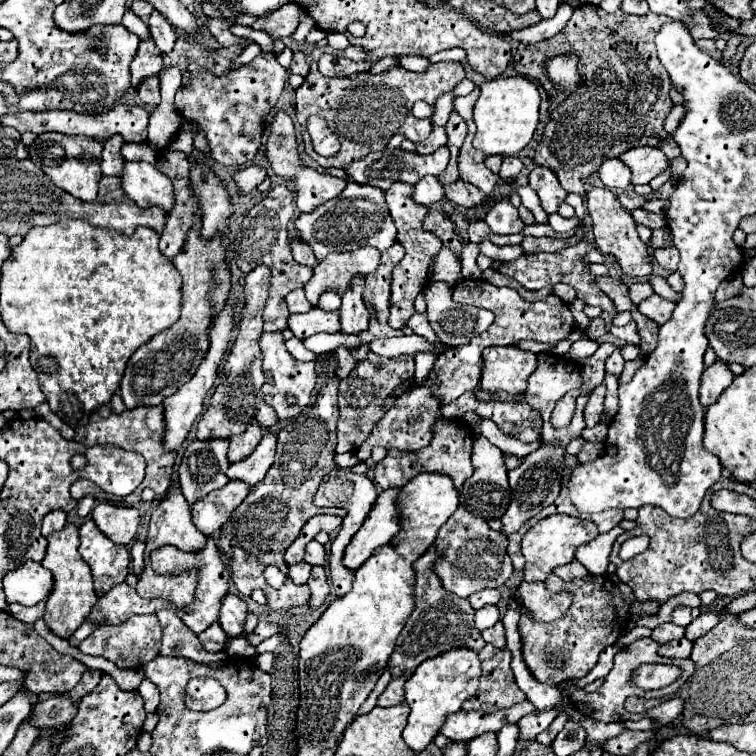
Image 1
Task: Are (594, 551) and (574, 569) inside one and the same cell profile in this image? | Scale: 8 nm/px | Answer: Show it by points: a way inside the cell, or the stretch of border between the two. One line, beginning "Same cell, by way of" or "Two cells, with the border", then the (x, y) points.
Two cells, with the border (576, 559), (579, 560), (579, 562), (581, 562), (581, 564), (583, 564), (583, 566), (585, 566), (585, 568), (587, 568), (587, 570), (590, 573)

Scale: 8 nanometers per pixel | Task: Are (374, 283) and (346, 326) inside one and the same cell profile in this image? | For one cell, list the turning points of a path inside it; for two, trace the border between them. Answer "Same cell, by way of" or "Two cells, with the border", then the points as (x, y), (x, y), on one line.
Two cells, with the border (358, 335), (362, 334), (363, 332), (366, 332), (369, 329), (370, 320), (370, 313), (367, 310), (363, 300), (363, 276)

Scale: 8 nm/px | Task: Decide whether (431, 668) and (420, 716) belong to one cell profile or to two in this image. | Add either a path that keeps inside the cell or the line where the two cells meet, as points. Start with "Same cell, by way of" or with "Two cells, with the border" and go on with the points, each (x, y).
Same cell, by way of (425, 692)

